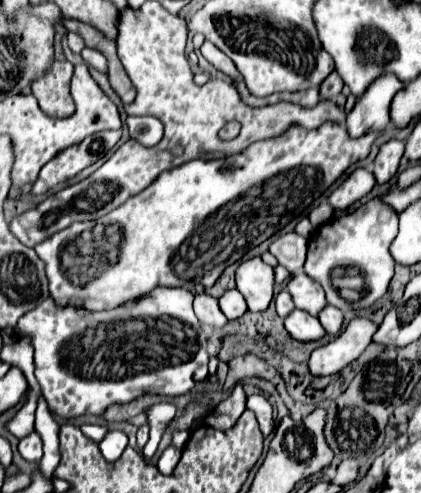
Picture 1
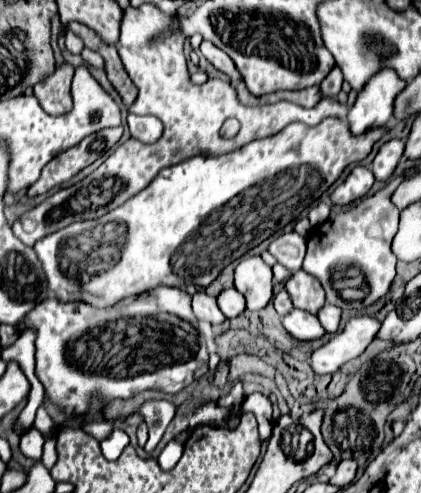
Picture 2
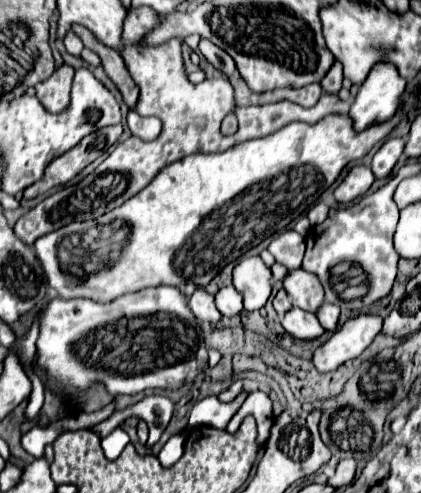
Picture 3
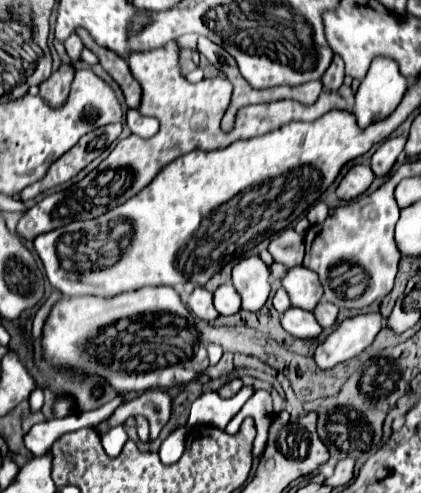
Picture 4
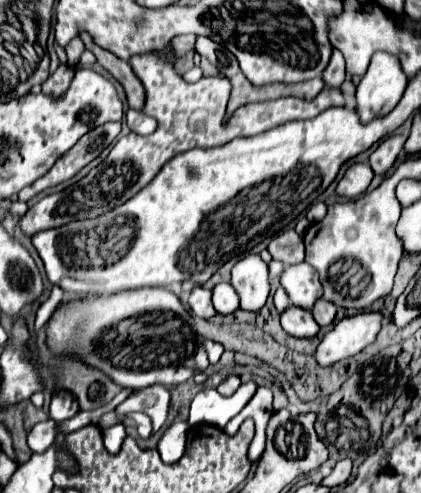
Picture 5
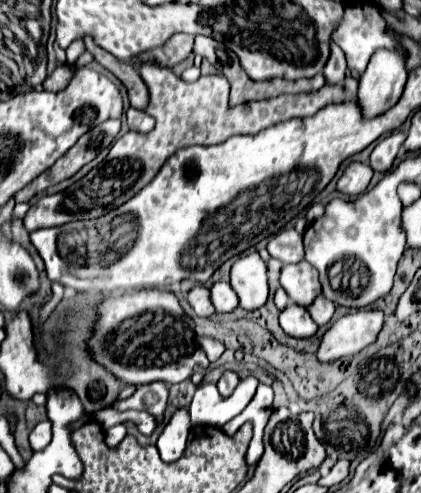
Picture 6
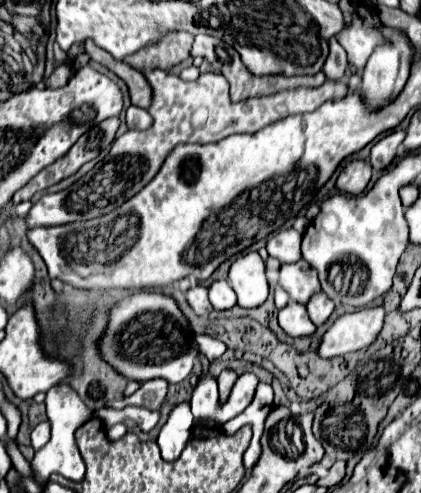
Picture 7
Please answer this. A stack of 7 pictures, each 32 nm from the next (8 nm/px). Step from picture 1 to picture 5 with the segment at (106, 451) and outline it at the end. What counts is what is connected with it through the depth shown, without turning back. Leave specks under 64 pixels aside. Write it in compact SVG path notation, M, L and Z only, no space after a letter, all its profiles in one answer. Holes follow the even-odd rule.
M116 424L116 426L108 428L108 430L104 430L104 446L106 446L108 452L112 452L112 454L116 454L116 452L120 450L124 438L126 438L124 424Z

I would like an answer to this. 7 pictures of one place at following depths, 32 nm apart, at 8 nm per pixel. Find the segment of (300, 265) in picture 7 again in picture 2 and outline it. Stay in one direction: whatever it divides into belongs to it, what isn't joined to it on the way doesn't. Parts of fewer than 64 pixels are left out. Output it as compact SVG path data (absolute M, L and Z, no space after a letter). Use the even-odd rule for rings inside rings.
M304 270L294 272L284 282L284 288L288 290L294 308L306 310L310 314L318 314L318 310L324 306L324 290L320 282L314 276L308 276L308 272Z

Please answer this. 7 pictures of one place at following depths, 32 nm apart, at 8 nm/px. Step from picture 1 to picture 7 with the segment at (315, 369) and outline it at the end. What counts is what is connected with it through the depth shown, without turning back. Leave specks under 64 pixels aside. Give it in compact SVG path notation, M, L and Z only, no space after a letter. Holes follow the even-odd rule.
M382 306L342 314L324 334L318 348L320 356L322 358L344 356L348 352L356 352L364 346L370 346L376 340L378 332L382 330L382 322L384 322Z

